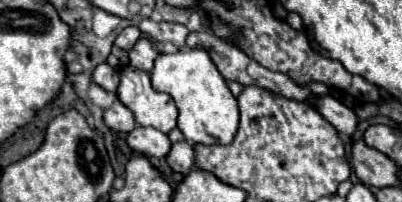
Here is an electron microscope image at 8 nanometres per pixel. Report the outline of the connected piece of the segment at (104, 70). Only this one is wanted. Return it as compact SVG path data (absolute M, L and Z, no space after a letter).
M104 62L104 64L98 64L98 66L94 68L92 80L94 80L98 86L102 86L104 90L114 92L114 90L118 88L118 84L120 84L120 72L118 72L118 68L112 68L110 64Z

